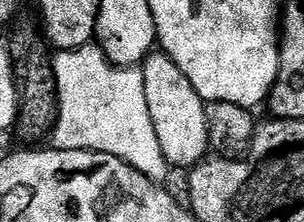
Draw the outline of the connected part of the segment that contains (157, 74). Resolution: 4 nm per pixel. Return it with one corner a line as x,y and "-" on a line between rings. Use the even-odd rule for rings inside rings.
153,51
149,53
142,62
142,68
146,83
146,107
150,107
150,119
154,119
154,132
158,134
158,144
162,147
162,155
166,155
169,166
173,170
191,171
210,153
206,102
200,98
198,91
194,91
190,79
186,79
186,75
182,75
182,71
178,71
178,63
174,63
174,59
170,59
164,52

